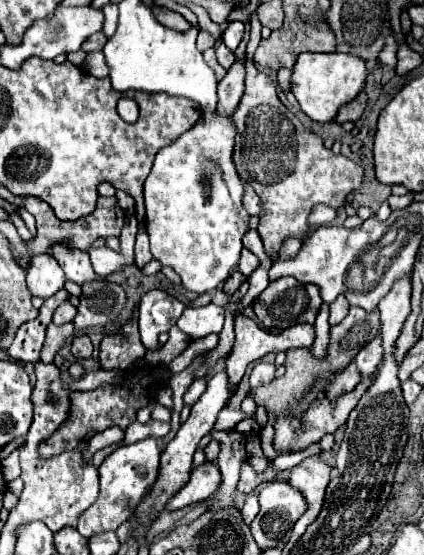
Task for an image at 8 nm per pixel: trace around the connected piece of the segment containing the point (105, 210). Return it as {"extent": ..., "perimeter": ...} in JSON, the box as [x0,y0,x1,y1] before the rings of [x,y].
{"extent":[24,196,126,254],"perimeter":[[[28,196],[28,198],[24,198],[24,200],[26,200],[28,212],[36,218],[36,228],[38,228],[38,236],[36,236],[30,244],[26,244],[28,250],[30,250],[30,254],[44,254],[44,252],[46,252],[48,248],[52,248],[54,244],[66,244],[66,246],[70,246],[70,248],[88,250],[88,246],[90,246],[96,238],[120,236],[120,230],[122,230],[122,226],[124,226],[124,218],[126,218],[126,216],[124,216],[124,210],[118,206],[116,198],[104,198],[104,196],[100,196],[100,198],[98,198],[98,204],[96,204],[96,210],[94,210],[90,216],[86,216],[86,218],[82,218],[82,220],[76,220],[76,222],[62,222],[62,220],[58,220],[58,218],[54,216],[52,208],[50,208],[46,202],[42,202],[42,200],[34,198],[34,196]]]}

